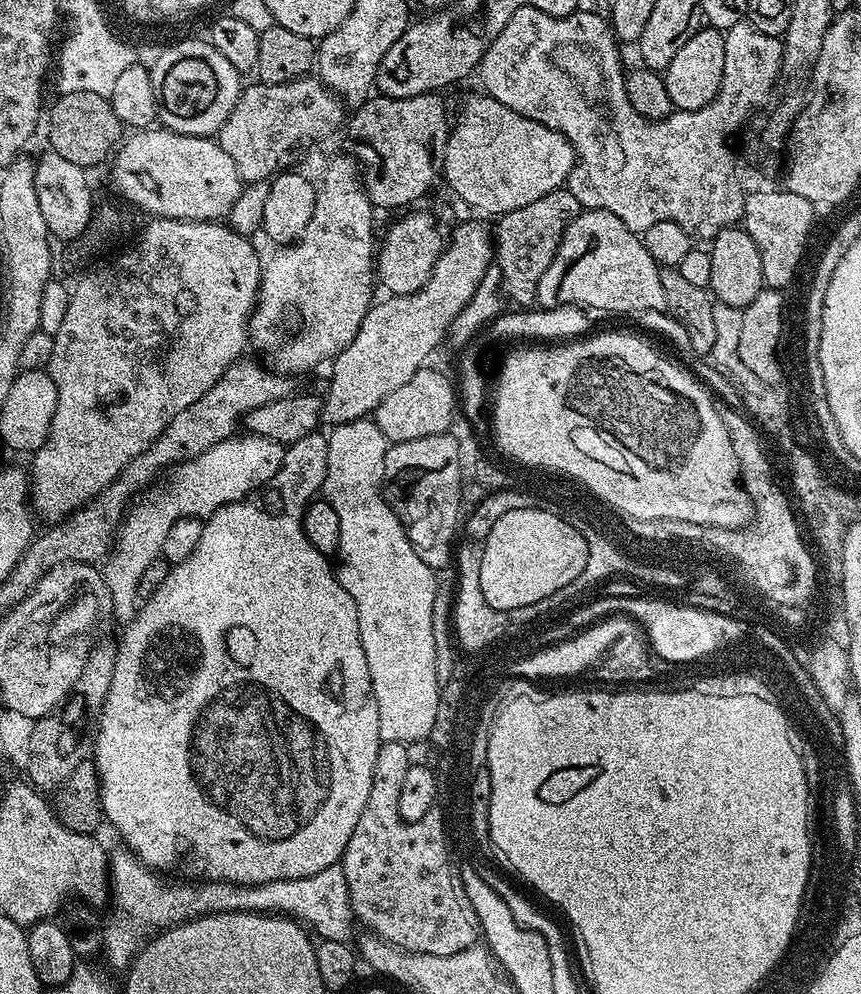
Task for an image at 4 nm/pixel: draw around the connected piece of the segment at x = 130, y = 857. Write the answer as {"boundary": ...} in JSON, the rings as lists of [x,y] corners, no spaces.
{"boundary":[[[127,850],[113,851],[110,856],[110,904],[116,907],[112,912],[112,921],[106,924],[102,935],[103,951],[108,952],[108,960],[120,970],[127,969],[132,963],[138,949],[153,934],[161,929],[174,928],[177,924],[189,924],[200,916],[222,914],[223,912],[262,912],[265,914],[285,914],[306,925],[320,940],[352,944],[352,903],[350,890],[346,886],[346,874],[339,863],[326,866],[326,870],[318,870],[318,874],[310,874],[306,878],[279,880],[278,882],[262,882],[261,884],[231,884],[225,880],[215,882],[200,882],[204,884],[167,884],[159,871],[147,868],[135,852]]]}

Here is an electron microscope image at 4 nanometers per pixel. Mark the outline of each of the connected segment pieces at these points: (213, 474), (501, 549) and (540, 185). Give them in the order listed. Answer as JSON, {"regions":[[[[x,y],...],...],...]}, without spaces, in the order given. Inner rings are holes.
{"regions":[[[[251,434],[231,436],[228,440],[210,446],[210,450],[175,465],[167,473],[168,480],[161,479],[155,486],[149,487],[127,509],[124,519],[120,521],[120,530],[116,533],[112,550],[102,564],[110,616],[120,626],[127,626],[136,616],[136,591],[139,590],[148,567],[155,560],[161,559],[162,542],[166,542],[170,526],[187,516],[207,518],[215,514],[223,504],[245,500],[256,489],[268,484],[274,474],[278,474],[284,449],[285,445],[270,438]]],[[[543,506],[520,508],[512,512],[512,516],[502,517],[500,524],[496,524],[496,532],[492,532],[492,540],[488,540],[488,556],[484,556],[483,593],[490,606],[499,612],[509,612],[515,608],[528,610],[531,604],[540,606],[544,598],[549,598],[556,590],[573,582],[582,573],[586,562],[587,544],[574,526],[568,525]]],[[[487,94],[468,96],[460,113],[455,113],[444,151],[442,165],[442,180],[452,187],[452,192],[464,204],[485,212],[491,218],[499,218],[505,212],[518,210],[546,196],[546,194],[561,189],[568,180],[576,162],[576,154],[569,140],[545,124],[534,122],[510,110],[510,106],[502,106],[494,97]]]]}

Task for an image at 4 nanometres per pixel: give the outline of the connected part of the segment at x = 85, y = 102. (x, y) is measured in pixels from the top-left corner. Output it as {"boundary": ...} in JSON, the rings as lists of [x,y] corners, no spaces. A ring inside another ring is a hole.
{"boundary":[[[82,90],[79,94],[69,92],[57,95],[52,109],[47,109],[46,124],[48,120],[48,144],[51,151],[62,154],[74,166],[82,166],[85,170],[92,170],[95,164],[113,155],[114,149],[121,143],[122,125],[118,114],[114,114],[114,106],[110,106],[107,96],[90,94]]]}

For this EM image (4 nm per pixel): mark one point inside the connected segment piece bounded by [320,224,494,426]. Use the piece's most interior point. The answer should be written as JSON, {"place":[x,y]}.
{"place":[396,336]}

